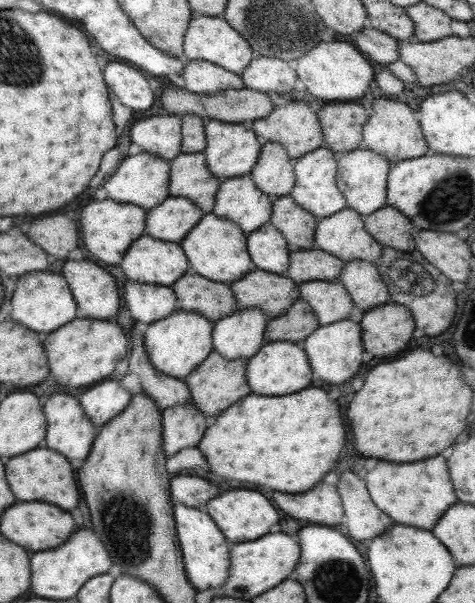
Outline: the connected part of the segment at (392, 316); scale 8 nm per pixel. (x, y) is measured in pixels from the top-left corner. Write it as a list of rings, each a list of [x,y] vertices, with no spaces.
[[[389,302],[365,310],[358,323],[362,346],[373,356],[391,356],[405,349],[414,329],[409,309]]]

